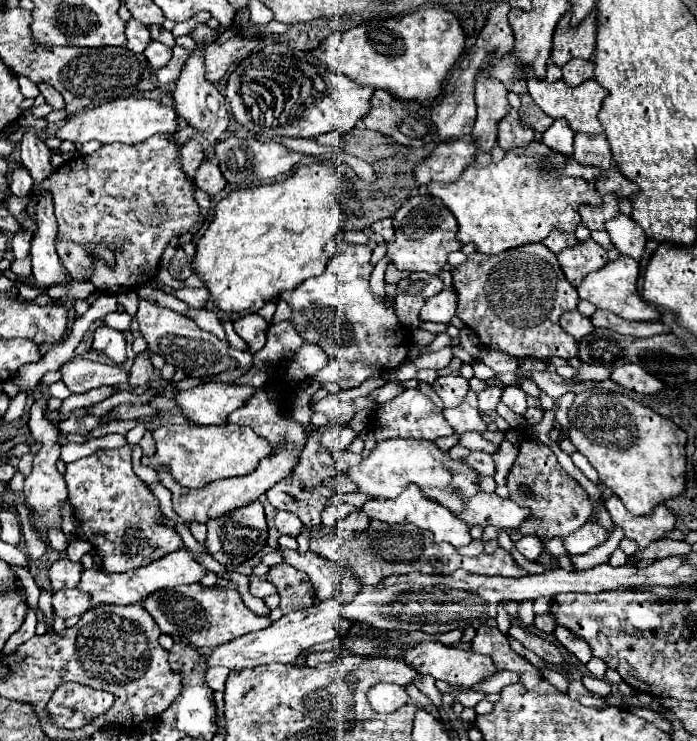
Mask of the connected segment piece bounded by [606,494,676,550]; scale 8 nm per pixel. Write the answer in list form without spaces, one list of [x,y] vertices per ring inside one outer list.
[[[612,494],[606,502],[606,508],[610,512],[612,522],[624,530],[626,538],[636,540],[640,550],[644,550],[650,542],[664,538],[664,534],[672,532],[676,526],[676,516],[662,504],[650,516],[634,516],[626,510],[622,500]]]

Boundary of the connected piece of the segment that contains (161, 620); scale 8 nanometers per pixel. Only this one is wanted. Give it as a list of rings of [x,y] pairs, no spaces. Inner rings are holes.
[[[188,584],[184,588],[160,590],[146,598],[142,606],[152,614],[164,634],[186,634],[186,640],[194,648],[216,648],[248,632],[264,630],[272,624],[270,616],[258,616],[242,602],[240,594],[232,588],[204,588],[202,584]]]

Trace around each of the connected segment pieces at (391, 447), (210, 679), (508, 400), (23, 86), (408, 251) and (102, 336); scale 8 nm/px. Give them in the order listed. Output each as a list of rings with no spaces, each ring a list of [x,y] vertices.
[[[384,440],[376,444],[368,458],[364,458],[358,466],[354,466],[348,476],[356,482],[358,490],[378,498],[396,498],[400,492],[408,488],[408,484],[416,484],[420,492],[448,508],[452,514],[460,514],[466,510],[466,502],[480,492],[480,478],[476,470],[472,470],[462,458],[450,458],[448,450],[442,450],[432,440]]]
[[[216,666],[212,670],[206,670],[206,684],[212,690],[224,690],[226,680],[228,680],[228,674],[230,674],[230,670],[224,670],[220,666]]]
[[[508,386],[504,392],[502,392],[502,402],[512,408],[516,414],[524,414],[526,412],[526,394],[520,390],[520,388],[512,388]]]
[[[18,76],[18,82],[20,82],[20,90],[22,90],[22,94],[26,96],[26,98],[32,98],[32,100],[34,100],[34,98],[40,94],[38,86],[36,86],[36,84],[32,84],[28,78]]]
[[[430,194],[408,198],[394,216],[394,230],[396,238],[388,242],[388,256],[398,270],[440,274],[444,264],[448,262],[448,254],[462,250],[462,244],[456,240],[458,224],[454,214]]]
[[[100,326],[94,332],[94,344],[92,350],[106,356],[114,364],[124,364],[128,360],[126,356],[126,340],[124,334],[118,330],[112,330],[108,326]]]

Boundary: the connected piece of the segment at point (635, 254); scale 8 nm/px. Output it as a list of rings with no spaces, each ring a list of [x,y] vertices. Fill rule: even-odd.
[[[618,214],[612,222],[608,222],[606,226],[614,246],[618,248],[618,252],[622,256],[630,256],[634,258],[636,262],[642,258],[642,252],[644,252],[644,244],[646,244],[646,236],[644,232],[640,230],[638,224],[634,224],[634,220],[630,220],[628,216],[624,214]]]

